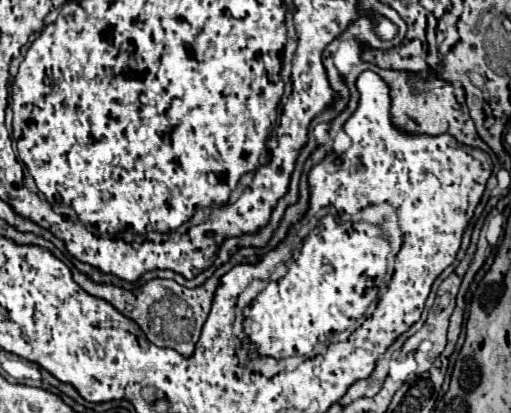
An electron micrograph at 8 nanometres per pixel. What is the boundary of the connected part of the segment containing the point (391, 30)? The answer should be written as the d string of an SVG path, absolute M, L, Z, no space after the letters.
M379 17L379 25L377 25L377 35L381 39L393 39L397 35L397 27L393 23L389 23L387 19Z

